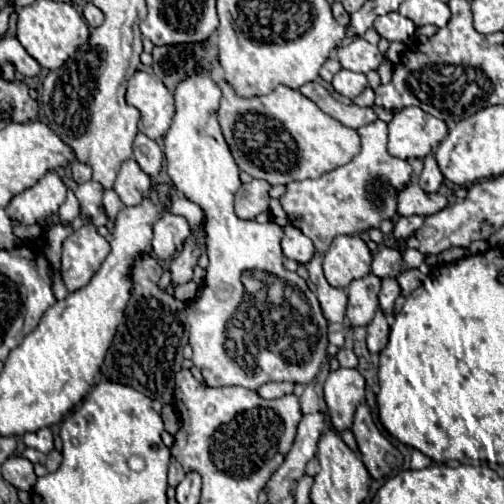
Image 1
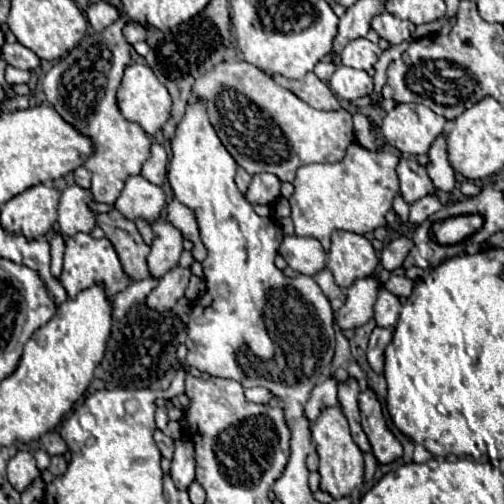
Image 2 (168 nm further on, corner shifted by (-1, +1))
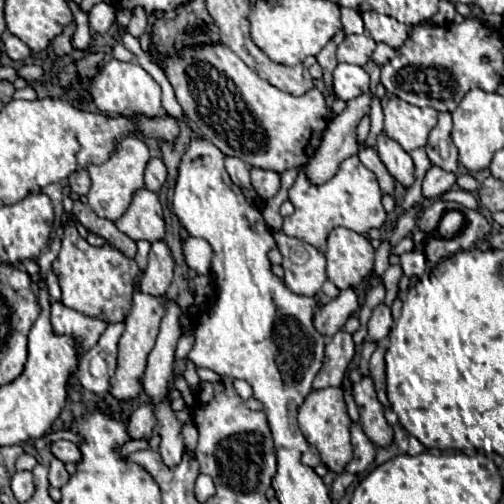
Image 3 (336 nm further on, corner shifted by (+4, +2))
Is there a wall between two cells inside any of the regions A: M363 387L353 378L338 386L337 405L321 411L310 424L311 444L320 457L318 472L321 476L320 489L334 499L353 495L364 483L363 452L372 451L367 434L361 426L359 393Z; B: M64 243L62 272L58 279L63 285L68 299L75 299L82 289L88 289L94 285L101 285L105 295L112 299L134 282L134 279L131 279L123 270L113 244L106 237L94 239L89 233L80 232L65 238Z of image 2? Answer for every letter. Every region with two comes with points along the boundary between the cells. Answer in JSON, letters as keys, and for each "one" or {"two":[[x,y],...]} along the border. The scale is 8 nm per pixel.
{"A":{"two":[[338,401],[342,413],[348,422],[352,440],[362,452]]},"B":"one"}

